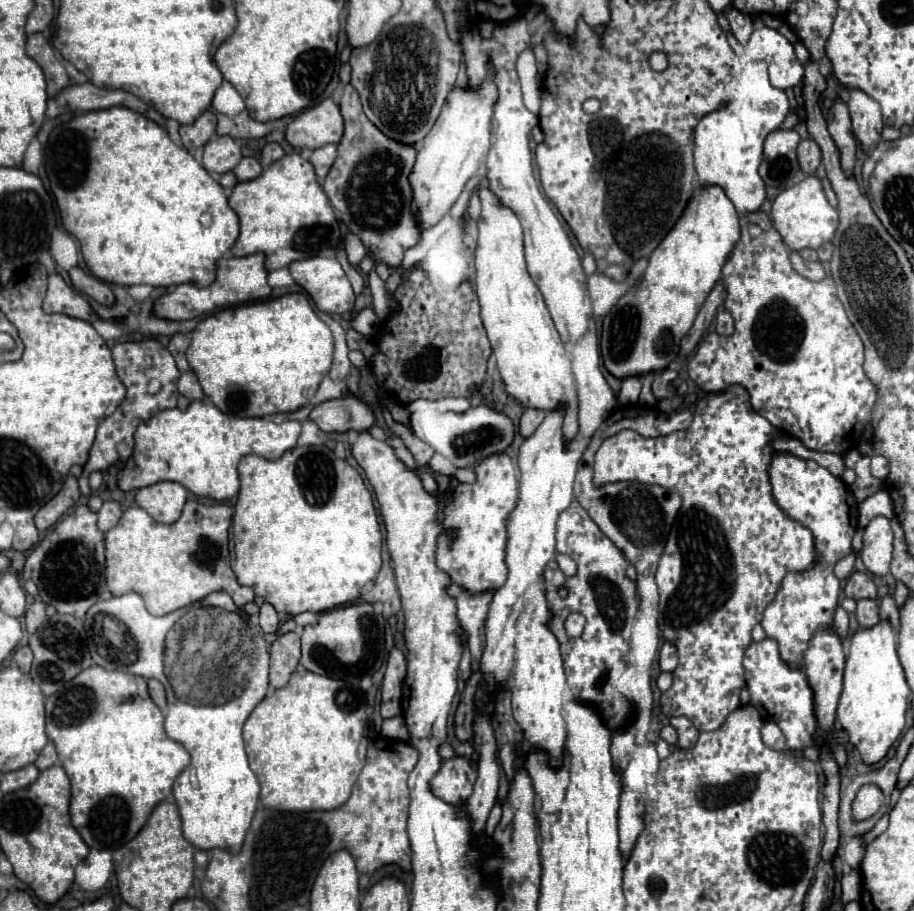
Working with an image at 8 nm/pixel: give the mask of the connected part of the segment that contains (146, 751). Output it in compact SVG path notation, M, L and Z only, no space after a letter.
M99 665L83 669L79 677L67 681L59 693L45 699L47 737L55 743L61 767L71 781L71 823L91 849L119 849L145 825L151 809L163 801L175 777L189 765L189 753L163 731L163 713L151 701L143 677L107 671Z

